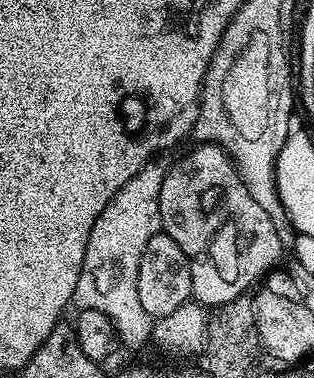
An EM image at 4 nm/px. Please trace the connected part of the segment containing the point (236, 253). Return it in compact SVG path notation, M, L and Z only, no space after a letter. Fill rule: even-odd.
M206 142L194 146L196 148L192 152L185 153L163 173L159 191L159 222L162 231L173 238L173 242L177 242L189 258L193 274L192 297L203 306L222 306L254 289L278 265L275 263L279 255L284 255L285 249L281 238L277 238L277 230L273 230L269 214L265 214L265 210L261 210L261 205L253 199L253 194L249 194L235 169L235 161L226 150L220 144Z

